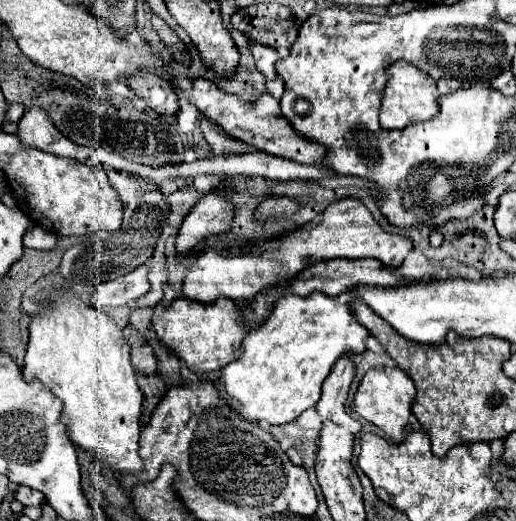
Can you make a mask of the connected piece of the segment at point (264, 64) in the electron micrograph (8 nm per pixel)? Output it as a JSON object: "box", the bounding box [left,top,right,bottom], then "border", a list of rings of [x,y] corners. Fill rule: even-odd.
{"box":[249,41,279,79],"border":[[[249,41],[249,49],[255,57],[255,63],[257,63],[257,69],[267,77],[267,79],[273,79],[277,73],[275,73],[275,63],[279,61],[279,53],[271,47],[265,47],[265,45],[255,45],[255,41]]]}

